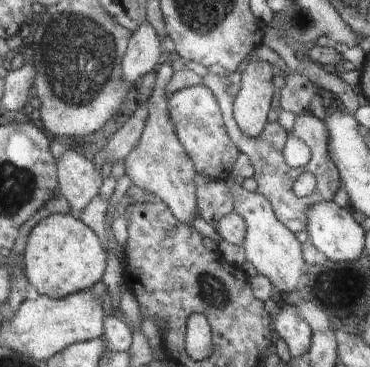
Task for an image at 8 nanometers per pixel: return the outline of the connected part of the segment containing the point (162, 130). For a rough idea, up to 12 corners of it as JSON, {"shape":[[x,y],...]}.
{"shape":[[162,63],[138,145],[124,159],[132,185],[180,223],[198,217],[197,171],[178,141]]}

